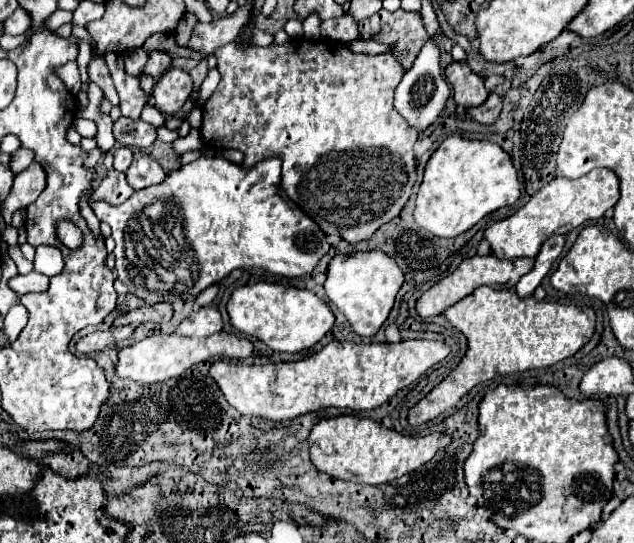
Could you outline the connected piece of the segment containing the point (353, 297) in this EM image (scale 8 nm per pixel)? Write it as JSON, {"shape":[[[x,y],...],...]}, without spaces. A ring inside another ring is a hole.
{"shape":[[[366,251],[366,253],[354,253],[354,255],[336,255],[328,265],[328,279],[324,283],[324,289],[328,299],[346,315],[352,329],[362,337],[372,337],[380,331],[380,327],[388,319],[394,307],[396,293],[402,287],[402,283],[404,283],[404,271],[398,267],[398,263],[394,263],[394,259],[390,259],[382,251]]]}

